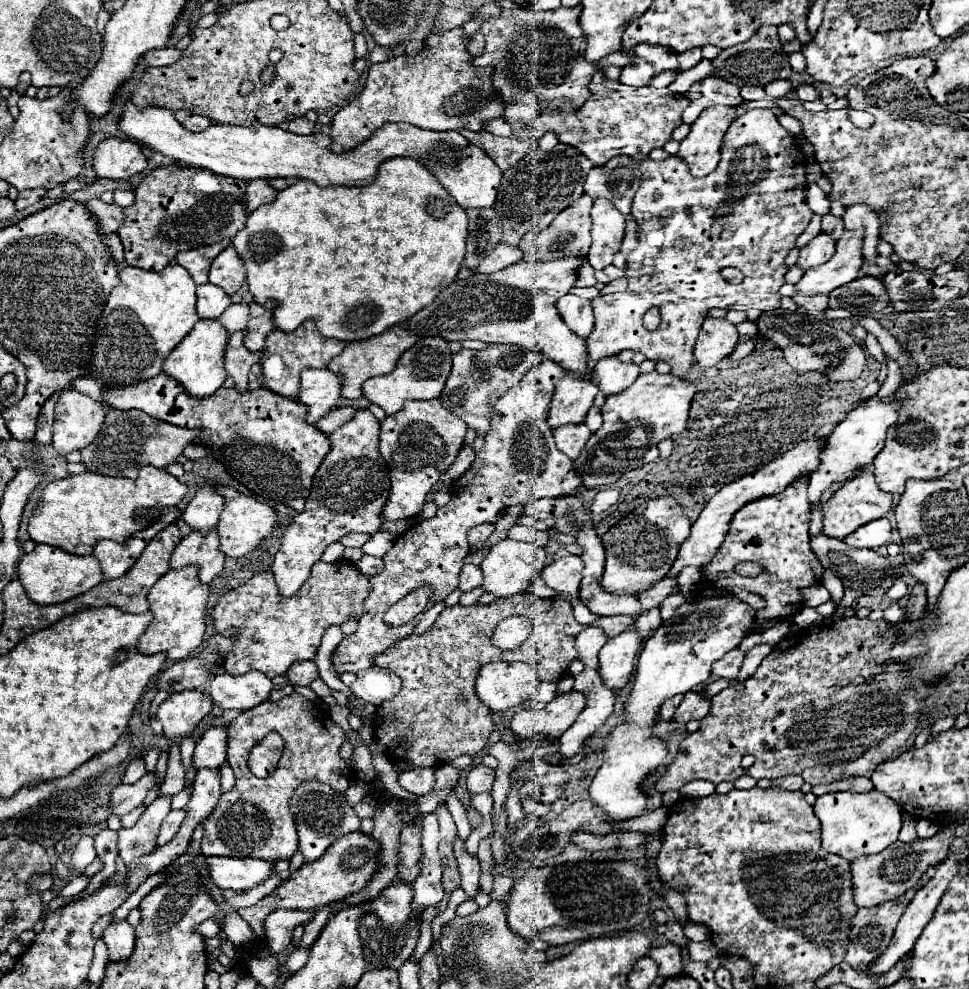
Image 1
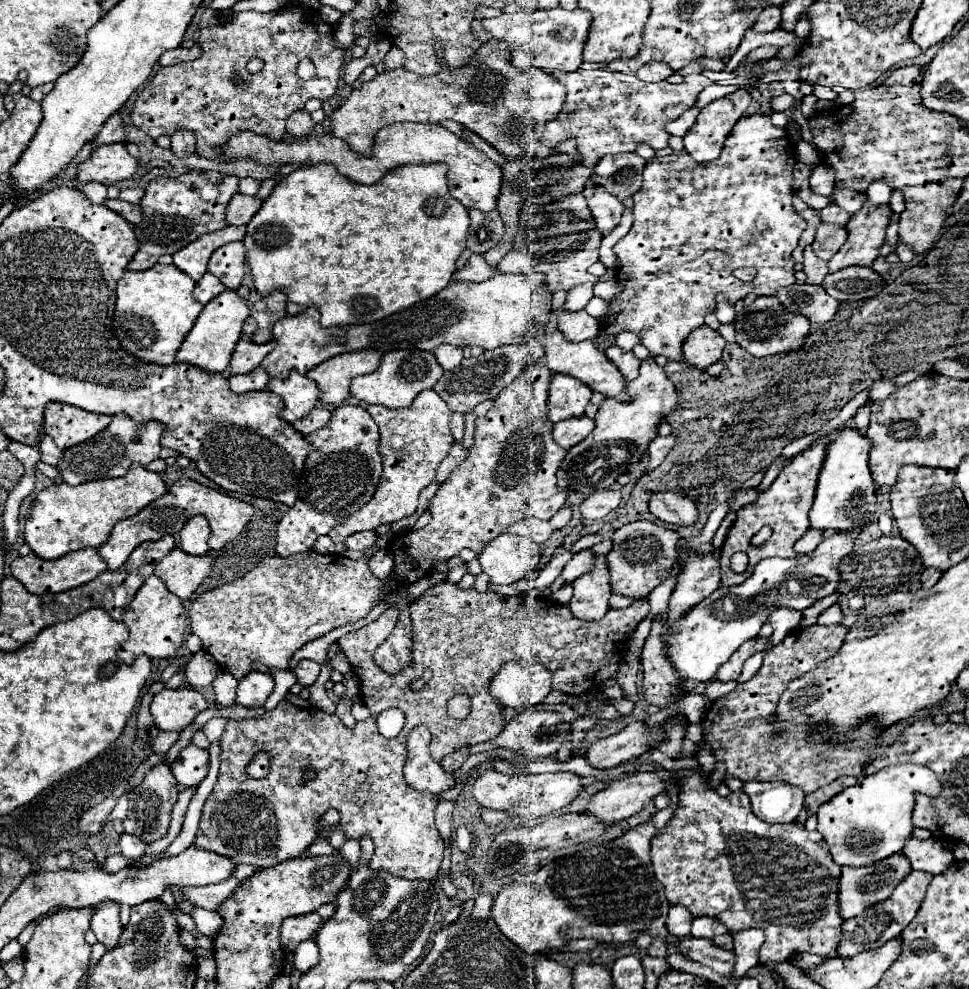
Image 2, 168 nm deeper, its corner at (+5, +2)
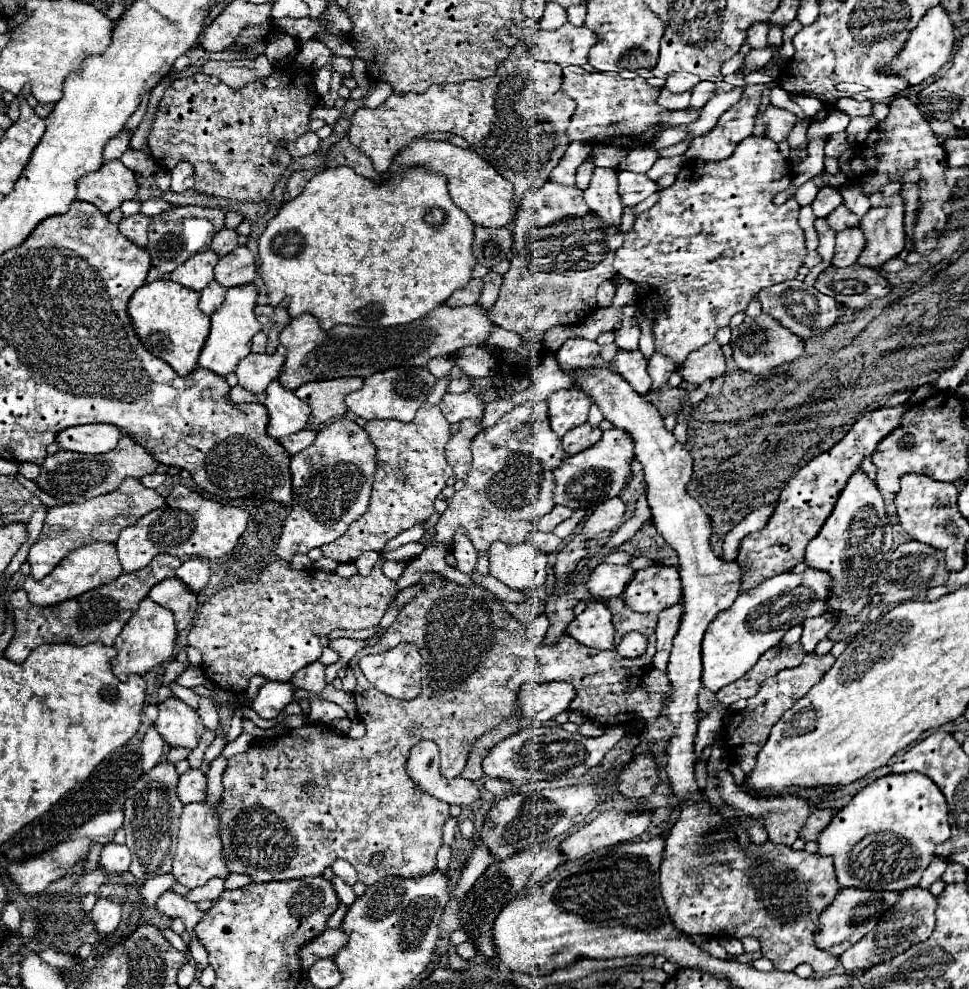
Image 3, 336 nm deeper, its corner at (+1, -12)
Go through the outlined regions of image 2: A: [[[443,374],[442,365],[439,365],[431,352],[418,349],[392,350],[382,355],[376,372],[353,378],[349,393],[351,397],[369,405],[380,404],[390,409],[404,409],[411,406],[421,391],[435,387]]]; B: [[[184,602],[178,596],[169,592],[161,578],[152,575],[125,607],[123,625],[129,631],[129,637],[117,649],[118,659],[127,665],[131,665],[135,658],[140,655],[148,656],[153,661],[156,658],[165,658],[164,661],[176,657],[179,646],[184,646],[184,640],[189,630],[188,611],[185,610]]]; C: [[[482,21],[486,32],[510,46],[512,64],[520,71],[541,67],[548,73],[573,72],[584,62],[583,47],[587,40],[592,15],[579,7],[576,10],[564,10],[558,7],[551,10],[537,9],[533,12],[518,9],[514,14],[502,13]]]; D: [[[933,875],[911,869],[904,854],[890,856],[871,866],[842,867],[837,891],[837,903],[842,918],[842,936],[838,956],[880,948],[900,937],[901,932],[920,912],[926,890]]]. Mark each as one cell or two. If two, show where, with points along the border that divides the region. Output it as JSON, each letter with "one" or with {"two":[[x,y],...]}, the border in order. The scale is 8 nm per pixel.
{"A":"one","B":"one","C":"one","D":{"two":[[912,871],[885,899],[869,905],[857,915],[844,920]]}}

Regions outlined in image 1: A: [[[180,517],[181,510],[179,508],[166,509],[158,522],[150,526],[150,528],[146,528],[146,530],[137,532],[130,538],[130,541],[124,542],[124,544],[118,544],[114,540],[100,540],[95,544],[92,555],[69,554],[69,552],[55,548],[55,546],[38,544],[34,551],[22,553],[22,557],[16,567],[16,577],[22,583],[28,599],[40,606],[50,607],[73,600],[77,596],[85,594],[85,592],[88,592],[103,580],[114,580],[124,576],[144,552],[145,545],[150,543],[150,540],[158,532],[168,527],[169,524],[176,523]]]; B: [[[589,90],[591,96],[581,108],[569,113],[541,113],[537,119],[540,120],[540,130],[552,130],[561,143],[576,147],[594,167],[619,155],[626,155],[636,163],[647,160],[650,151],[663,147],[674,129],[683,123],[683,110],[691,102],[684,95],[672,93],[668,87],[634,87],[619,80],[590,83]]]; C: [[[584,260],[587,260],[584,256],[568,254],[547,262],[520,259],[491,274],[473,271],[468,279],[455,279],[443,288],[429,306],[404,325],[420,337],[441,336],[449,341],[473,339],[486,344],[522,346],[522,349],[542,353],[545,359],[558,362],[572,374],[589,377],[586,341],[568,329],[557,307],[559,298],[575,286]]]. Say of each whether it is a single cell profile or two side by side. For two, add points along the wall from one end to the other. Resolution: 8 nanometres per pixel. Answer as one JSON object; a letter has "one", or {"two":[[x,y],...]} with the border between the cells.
{"A":{"two":[[92,554],[99,563],[103,579]]},"B":"one","C":"one"}

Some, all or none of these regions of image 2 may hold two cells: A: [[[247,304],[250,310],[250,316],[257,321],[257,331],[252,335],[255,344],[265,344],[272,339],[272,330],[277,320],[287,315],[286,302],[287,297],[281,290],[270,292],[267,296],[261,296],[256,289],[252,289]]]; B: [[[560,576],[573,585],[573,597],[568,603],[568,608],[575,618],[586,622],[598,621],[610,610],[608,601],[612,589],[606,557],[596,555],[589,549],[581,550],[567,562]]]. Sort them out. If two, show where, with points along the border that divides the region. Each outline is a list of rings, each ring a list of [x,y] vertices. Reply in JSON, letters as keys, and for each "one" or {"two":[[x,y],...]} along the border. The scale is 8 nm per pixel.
{"A":"one","B":{"two":[[596,555],[593,568],[571,582]]}}

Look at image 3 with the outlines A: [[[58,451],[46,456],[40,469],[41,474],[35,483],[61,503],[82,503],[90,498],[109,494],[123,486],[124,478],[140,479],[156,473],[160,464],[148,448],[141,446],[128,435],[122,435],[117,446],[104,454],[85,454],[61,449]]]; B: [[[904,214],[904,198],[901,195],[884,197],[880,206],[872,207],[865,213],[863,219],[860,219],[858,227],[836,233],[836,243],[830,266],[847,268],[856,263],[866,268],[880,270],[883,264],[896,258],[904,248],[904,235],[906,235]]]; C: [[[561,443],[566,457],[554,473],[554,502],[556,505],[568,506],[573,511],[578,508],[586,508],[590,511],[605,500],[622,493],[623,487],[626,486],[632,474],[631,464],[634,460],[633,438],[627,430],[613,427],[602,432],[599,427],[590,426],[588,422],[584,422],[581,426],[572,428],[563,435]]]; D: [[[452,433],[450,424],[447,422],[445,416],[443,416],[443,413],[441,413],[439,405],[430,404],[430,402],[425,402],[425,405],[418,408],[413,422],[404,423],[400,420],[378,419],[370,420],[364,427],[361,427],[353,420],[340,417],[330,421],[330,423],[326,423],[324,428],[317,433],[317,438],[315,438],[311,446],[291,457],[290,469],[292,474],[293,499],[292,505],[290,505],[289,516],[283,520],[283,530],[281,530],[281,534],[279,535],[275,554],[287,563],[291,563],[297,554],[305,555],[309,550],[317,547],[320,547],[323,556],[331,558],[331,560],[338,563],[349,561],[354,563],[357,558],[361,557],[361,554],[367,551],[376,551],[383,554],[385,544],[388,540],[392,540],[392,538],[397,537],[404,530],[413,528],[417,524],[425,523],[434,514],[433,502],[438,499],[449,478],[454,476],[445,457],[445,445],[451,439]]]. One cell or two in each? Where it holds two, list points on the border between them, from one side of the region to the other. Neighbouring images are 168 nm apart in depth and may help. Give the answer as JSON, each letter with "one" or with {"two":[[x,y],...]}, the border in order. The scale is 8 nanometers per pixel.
{"A":"one","B":{"two":[[859,227],[865,242],[857,256],[856,262]]},"C":{"two":[[603,432],[594,444],[577,453],[566,456]]},"D":{"two":[[364,427],[376,450],[376,470],[367,509],[341,535],[319,546]]}}

